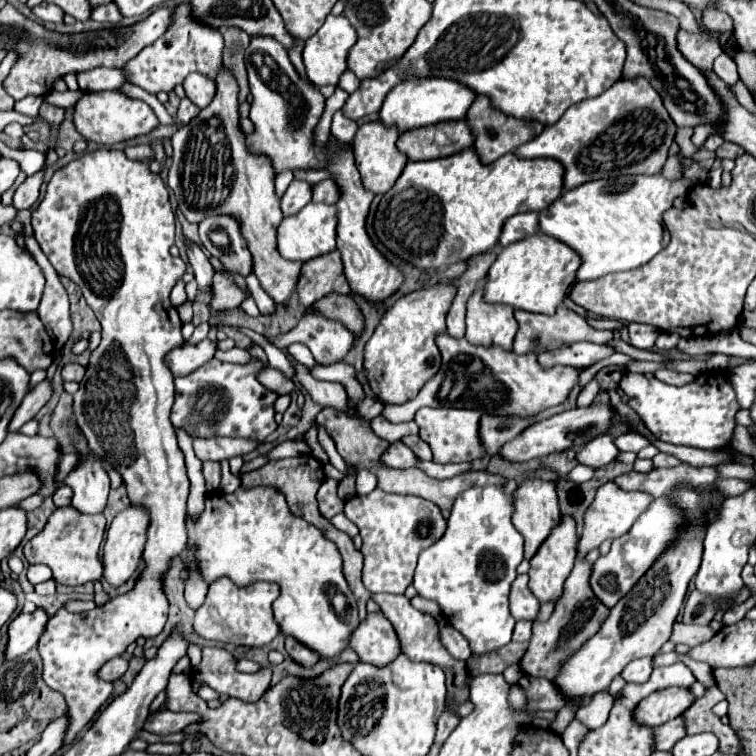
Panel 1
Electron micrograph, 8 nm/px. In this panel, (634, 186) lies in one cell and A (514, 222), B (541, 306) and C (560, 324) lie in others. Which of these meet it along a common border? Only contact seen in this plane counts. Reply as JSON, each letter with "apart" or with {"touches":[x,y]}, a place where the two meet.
{"A":{"touches":[538,221]},"B":{"touches":[566,245]},"C":"apart"}

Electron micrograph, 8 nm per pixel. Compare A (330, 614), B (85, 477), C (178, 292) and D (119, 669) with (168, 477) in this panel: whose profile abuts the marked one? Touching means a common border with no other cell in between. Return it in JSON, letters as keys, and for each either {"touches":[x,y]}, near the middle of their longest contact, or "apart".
{"A":{"touches":[187,532]},"B":{"touches":[88,446]},"C":{"touches":[170,292]},"D":{"touches":[102,666]}}

